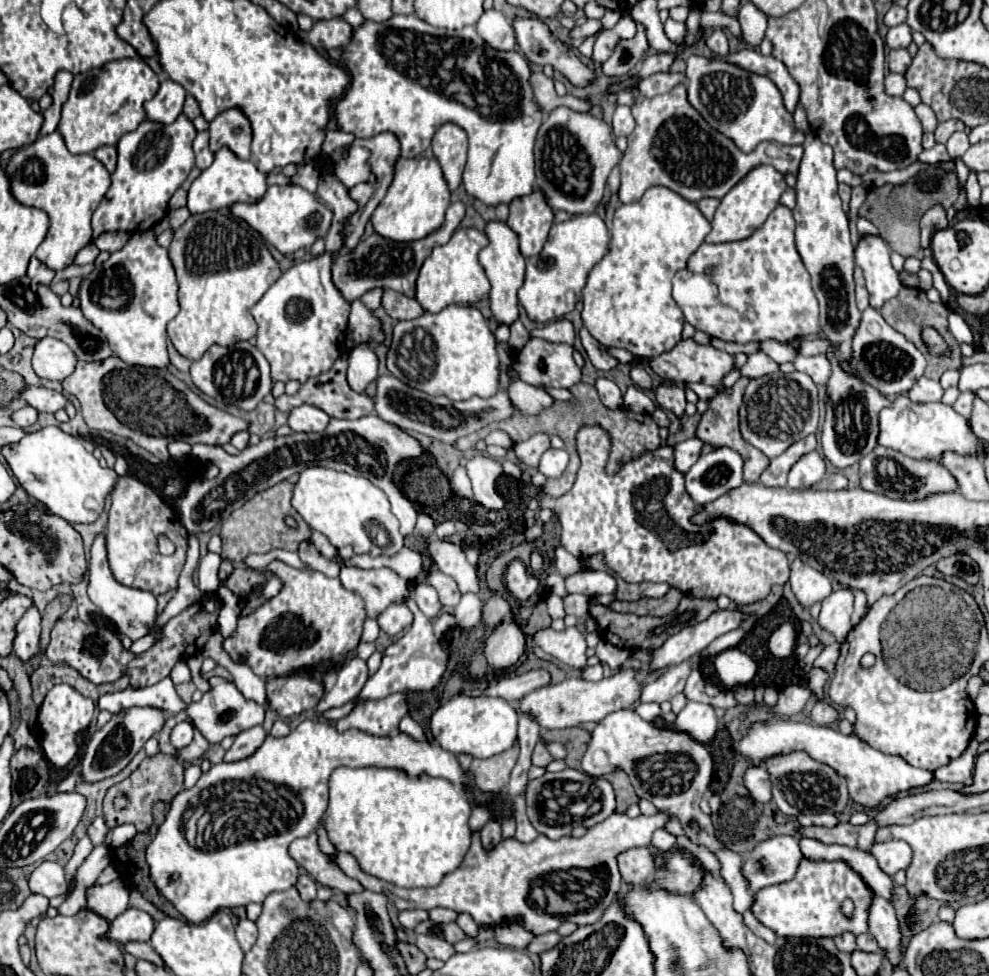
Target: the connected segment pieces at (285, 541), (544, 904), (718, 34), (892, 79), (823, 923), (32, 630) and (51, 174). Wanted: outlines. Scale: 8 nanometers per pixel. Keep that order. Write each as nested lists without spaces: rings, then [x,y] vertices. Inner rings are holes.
[[[282,481],[258,495],[254,495],[242,509],[236,509],[220,529],[222,535],[222,557],[228,561],[244,561],[252,553],[266,553],[270,549],[286,549],[286,551],[298,551],[298,545],[302,541],[310,541],[312,531],[310,527],[302,521],[302,517],[296,513],[296,509],[290,505],[292,499],[292,489],[294,485],[288,481]],[[286,515],[292,515],[298,521],[296,529],[288,529],[286,523],[282,521]]]
[[[614,813],[602,825],[594,825],[580,839],[548,839],[538,835],[532,843],[520,843],[518,839],[500,841],[492,851],[484,851],[480,833],[472,835],[472,845],[464,857],[464,863],[444,875],[436,887],[402,889],[394,883],[376,879],[358,867],[358,861],[350,853],[338,853],[338,867],[352,879],[360,881],[366,889],[384,893],[400,911],[402,909],[434,909],[448,907],[456,913],[470,913],[478,925],[496,927],[502,921],[520,921],[536,935],[556,931],[562,921],[576,925],[594,925],[602,913],[612,905],[622,887],[616,857],[632,847],[646,847],[656,829],[662,829],[668,821],[668,813],[652,817],[640,815],[630,819],[628,815]]]
[[[714,29],[714,31],[704,39],[704,43],[710,47],[710,51],[712,51],[714,55],[726,55],[726,53],[728,53],[728,39],[726,39],[726,35],[724,35],[722,29]]]
[[[888,73],[884,80],[885,91],[890,96],[902,96],[907,88],[904,74]]]
[[[802,859],[792,881],[764,887],[754,895],[752,911],[760,923],[770,927],[778,937],[836,937],[846,931],[856,937],[868,931],[868,909],[874,891],[866,881],[844,861],[810,861]],[[852,897],[854,915],[846,919],[840,913],[844,899]]]
[[[34,605],[24,613],[20,623],[16,625],[14,655],[22,659],[22,663],[28,663],[38,653],[40,653],[40,613]]]
[[[58,131],[16,151],[4,169],[12,181],[14,197],[22,205],[46,211],[50,217],[48,235],[36,249],[36,257],[52,271],[66,269],[72,265],[76,253],[92,241],[90,219],[110,187],[110,173],[94,155],[70,153]]]

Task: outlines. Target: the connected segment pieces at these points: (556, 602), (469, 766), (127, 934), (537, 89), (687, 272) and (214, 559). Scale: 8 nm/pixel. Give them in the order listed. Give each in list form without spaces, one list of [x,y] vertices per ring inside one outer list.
[[[548,593],[546,595],[546,607],[548,607],[548,613],[552,619],[564,619],[564,605],[562,605],[562,597],[554,595],[554,593]]]
[[[518,743],[510,747],[506,753],[488,759],[474,759],[470,755],[458,757],[460,767],[474,777],[474,783],[482,793],[500,793],[508,783],[516,759],[518,759]]]
[[[128,907],[122,915],[118,915],[106,937],[110,937],[116,943],[128,943],[128,941],[150,941],[150,935],[154,931],[154,919],[136,907]]]
[[[534,71],[530,75],[530,85],[532,85],[532,91],[534,91],[534,99],[542,105],[544,113],[550,113],[552,109],[556,109],[556,107],[566,103],[556,95],[554,79],[546,77],[542,71]]]
[[[778,205],[770,217],[748,239],[730,243],[702,243],[688,259],[686,269],[672,279],[672,297],[682,309],[686,321],[710,337],[734,343],[776,339],[790,343],[802,335],[818,335],[818,299],[814,297],[810,275],[794,245],[794,217],[784,205]]]
[[[208,553],[202,561],[200,561],[200,567],[198,567],[198,575],[200,575],[200,591],[204,597],[212,595],[218,591],[218,585],[220,585],[220,579],[218,579],[218,567],[220,567],[220,561],[222,557],[218,553]]]

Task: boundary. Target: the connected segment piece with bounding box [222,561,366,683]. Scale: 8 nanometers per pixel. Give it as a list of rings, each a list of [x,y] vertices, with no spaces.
[[[282,561],[270,563],[270,571],[278,573],[278,577],[282,577],[282,583],[284,583],[282,591],[276,597],[272,597],[270,601],[266,601],[264,605],[260,605],[254,613],[240,617],[236,633],[232,637],[224,639],[222,647],[230,655],[232,661],[244,659],[244,663],[258,677],[288,675],[296,669],[310,667],[312,679],[324,683],[324,677],[332,665],[318,665],[318,663],[338,663],[338,661],[354,655],[354,649],[360,641],[362,623],[366,619],[364,601],[356,593],[350,593],[348,589],[344,589],[340,579],[330,579],[318,571],[298,571],[294,567],[284,565]]]

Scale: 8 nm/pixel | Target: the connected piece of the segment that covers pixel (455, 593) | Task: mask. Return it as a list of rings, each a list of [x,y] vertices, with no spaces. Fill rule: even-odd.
[[[432,569],[430,575],[428,575],[428,583],[438,591],[440,595],[440,603],[444,607],[456,607],[458,601],[460,601],[460,591],[458,591],[458,585],[452,577],[440,573],[438,569]]]

